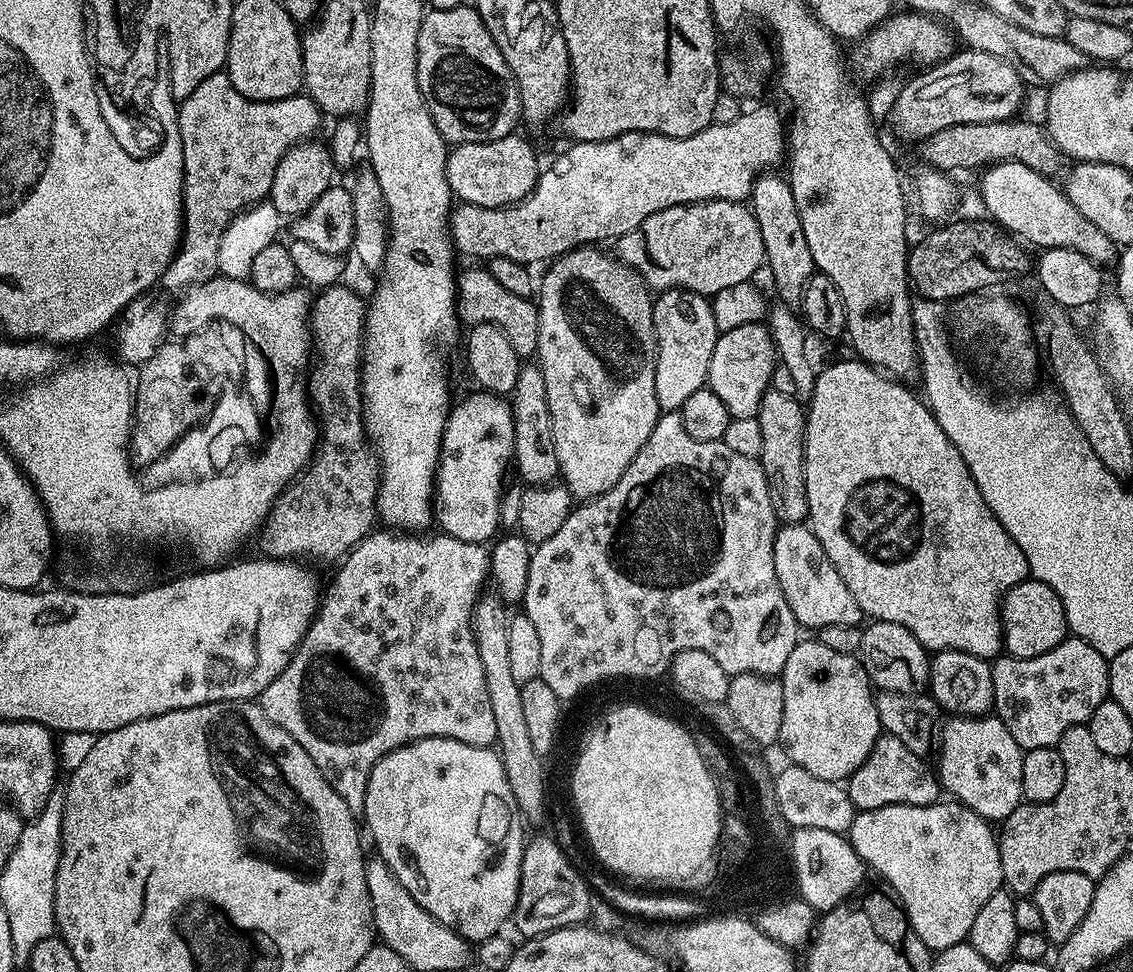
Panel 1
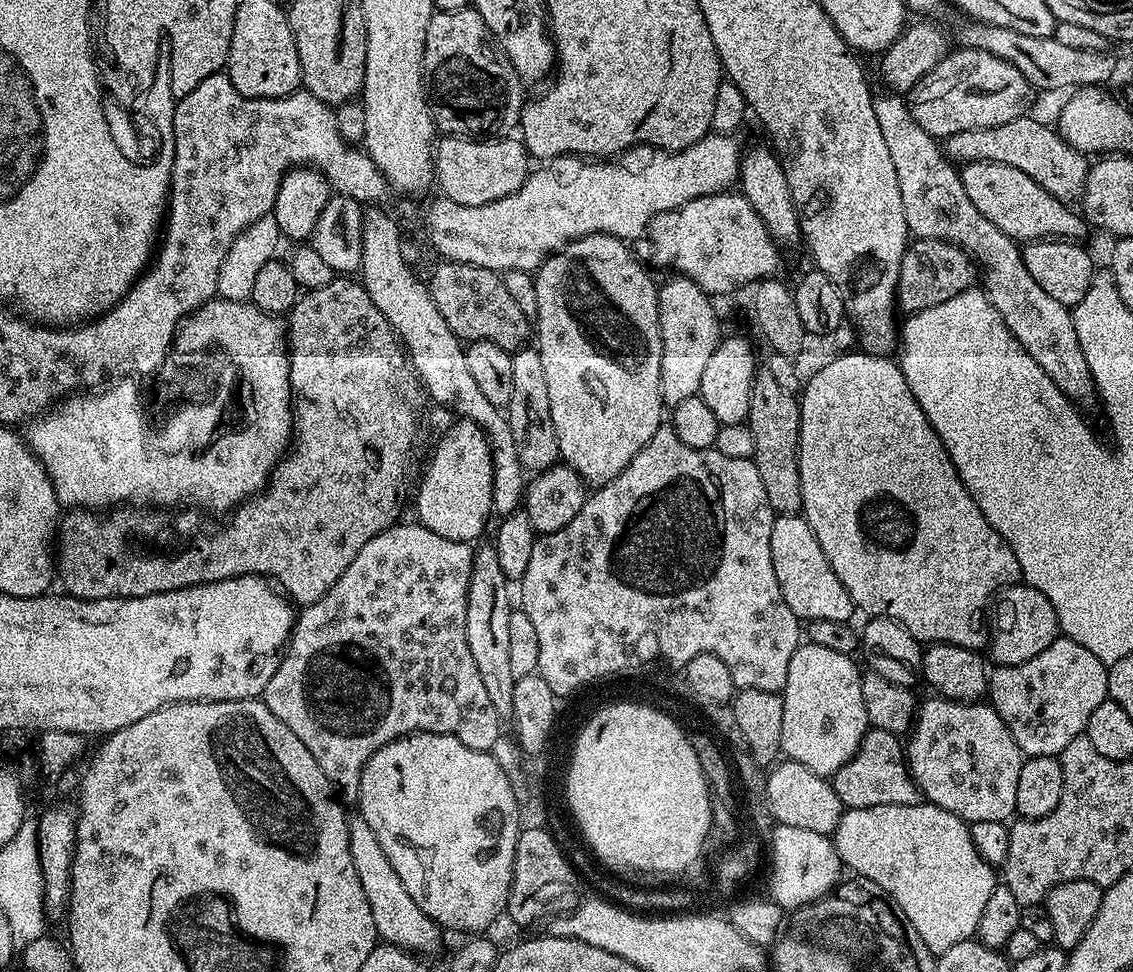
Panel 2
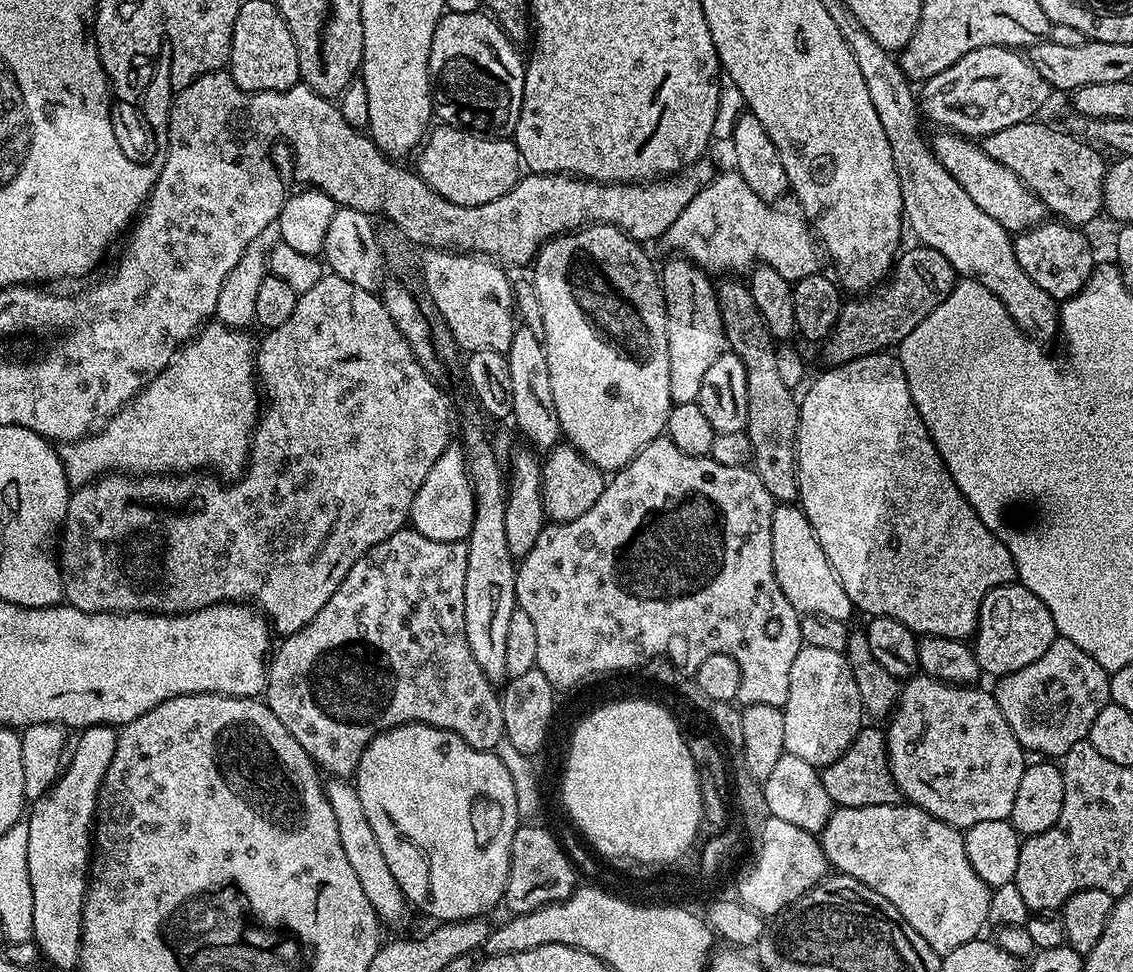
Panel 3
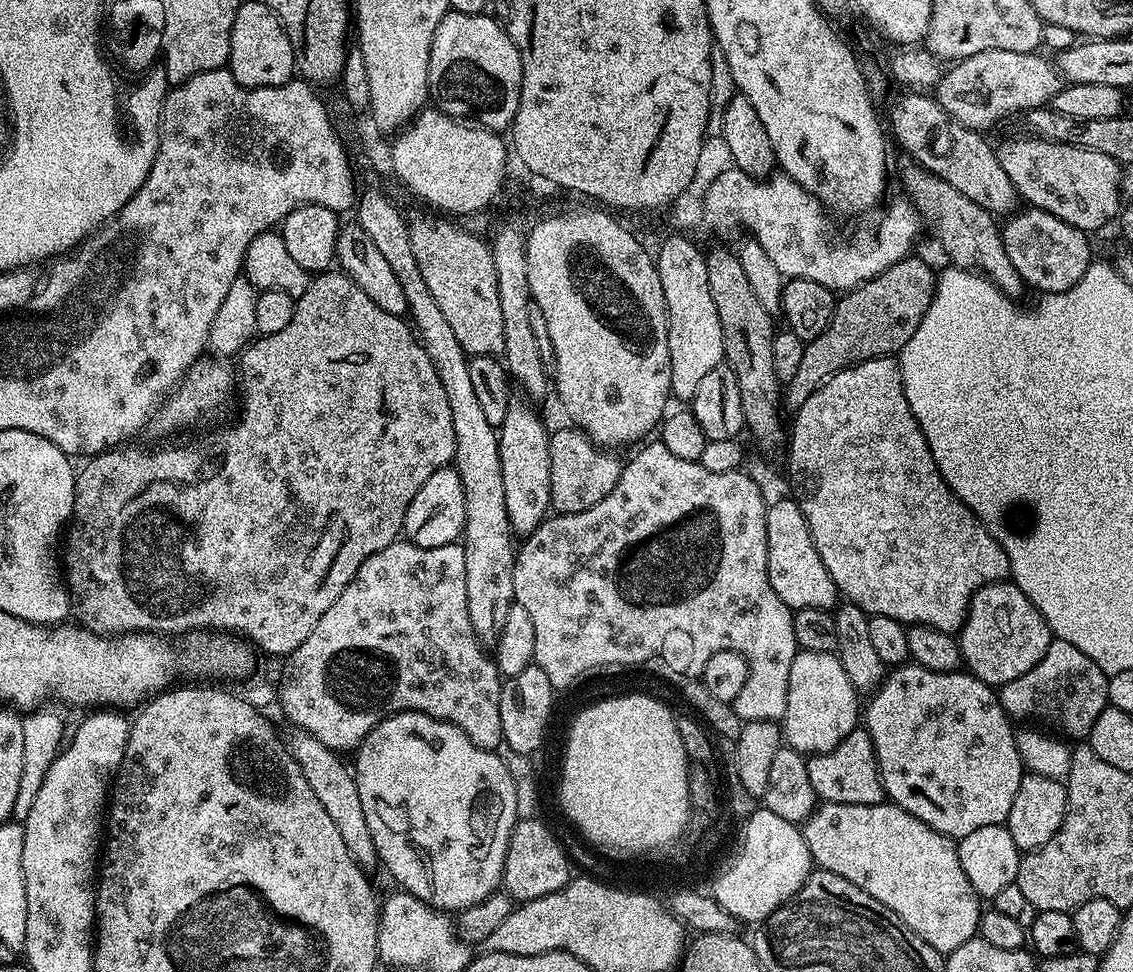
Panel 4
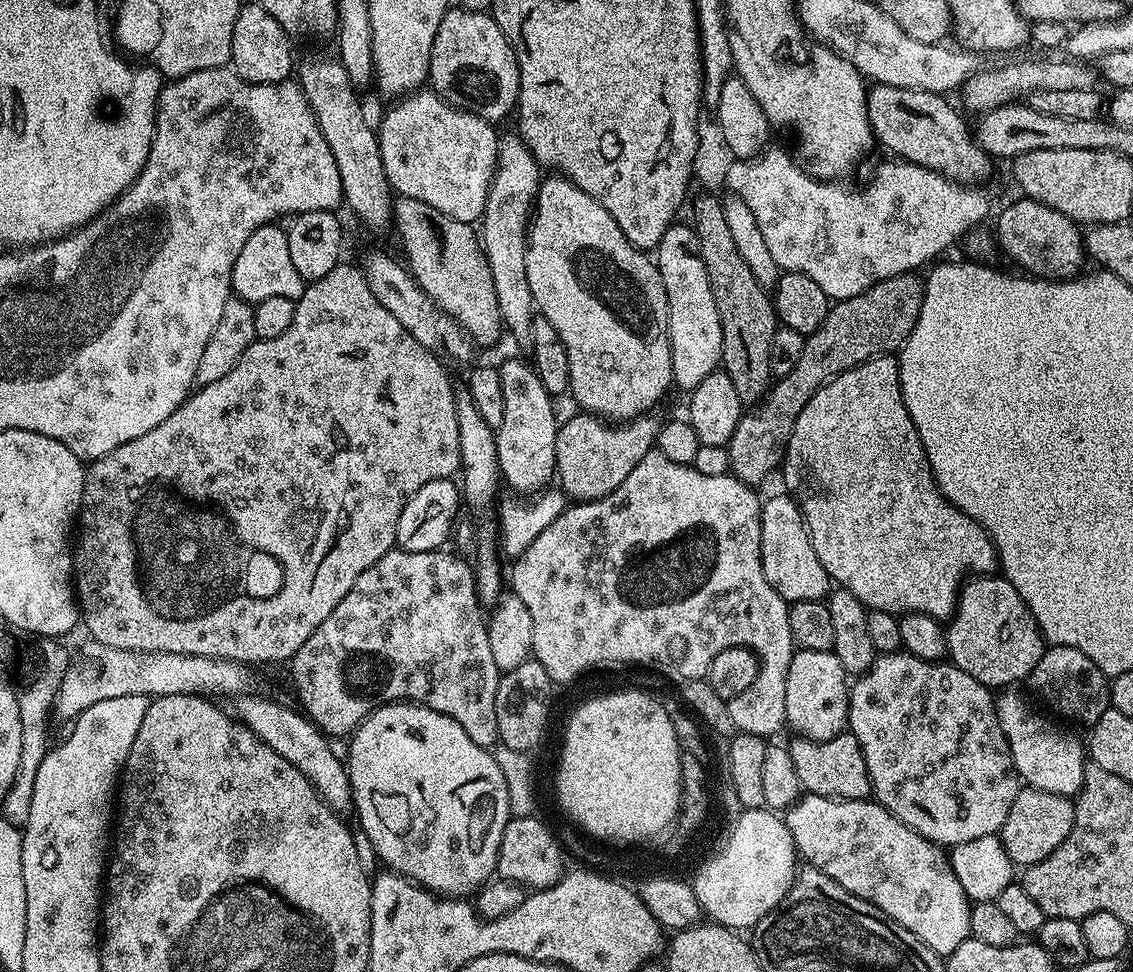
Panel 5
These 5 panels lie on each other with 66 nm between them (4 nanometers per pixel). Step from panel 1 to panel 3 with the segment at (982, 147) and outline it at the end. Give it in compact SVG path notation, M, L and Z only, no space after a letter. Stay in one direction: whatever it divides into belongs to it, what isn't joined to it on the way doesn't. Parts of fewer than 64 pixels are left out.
M1035 119L1027 120L1014 126L1006 126L1006 130L998 130L994 134L983 137L982 147L994 162L1006 166L1006 170L1014 170L1021 182L1042 201L1045 209L1052 212L1053 217L1059 218L1063 223L1073 226L1085 226L1096 215L1101 215L1104 206L1104 174L1106 160L1101 153L1092 148L1083 140L1061 130L1059 127L1051 128L1048 124L1036 124Z

